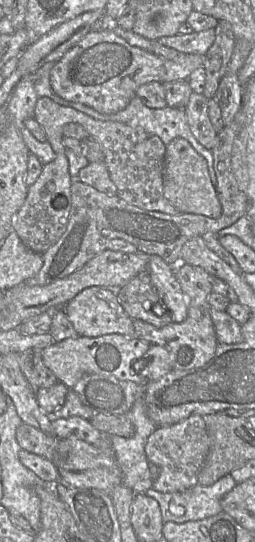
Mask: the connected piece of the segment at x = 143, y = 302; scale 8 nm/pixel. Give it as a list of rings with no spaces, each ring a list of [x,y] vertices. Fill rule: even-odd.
[[[148,272],[138,274],[118,288],[116,295],[132,320],[141,320],[156,328],[173,323],[170,311],[152,285]]]

